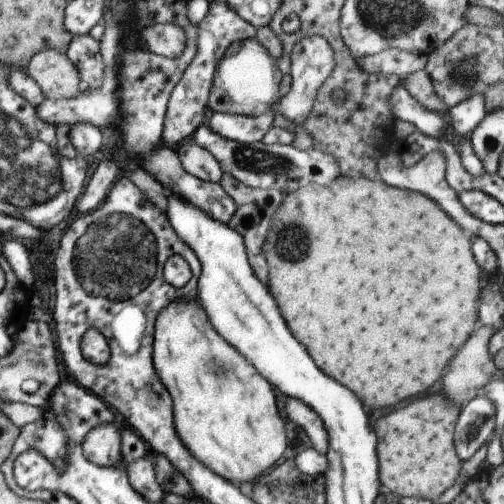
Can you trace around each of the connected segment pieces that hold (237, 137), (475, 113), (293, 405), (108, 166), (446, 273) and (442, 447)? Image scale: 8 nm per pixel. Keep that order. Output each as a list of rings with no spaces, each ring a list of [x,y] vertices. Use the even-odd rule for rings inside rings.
[[[271,111],[261,112],[259,116],[215,112],[206,119],[205,123],[209,126],[209,130],[213,130],[221,138],[240,144],[249,144],[263,138],[271,127],[272,115]]]
[[[473,93],[473,96],[461,100],[455,107],[448,109],[448,114],[451,128],[461,138],[466,138],[485,114],[484,98],[481,94]]]
[[[287,397],[282,399],[285,418],[303,430],[303,436],[307,436],[313,450],[325,456],[328,451],[328,434],[320,416],[317,416],[317,413],[313,412],[304,401]]]
[[[101,160],[95,171],[93,170],[91,173],[89,182],[85,184],[84,195],[77,200],[75,210],[80,214],[85,214],[85,212],[91,212],[93,208],[97,208],[115,182],[116,175],[117,167],[111,162]]]
[[[339,175],[329,185],[306,184],[299,190],[288,194],[279,208],[278,214],[272,219],[263,240],[262,253],[267,263],[268,288],[273,288],[273,296],[277,296],[277,304],[281,304],[281,312],[285,312],[285,320],[289,320],[289,328],[293,328],[293,336],[307,349],[308,355],[316,364],[321,364],[321,372],[325,376],[333,376],[333,380],[341,380],[347,388],[353,388],[361,400],[365,400],[367,408],[391,408],[401,400],[423,394],[431,388],[435,381],[444,374],[448,363],[456,352],[459,352],[469,334],[475,330],[475,302],[479,296],[480,265],[472,253],[472,242],[455,226],[455,222],[435,204],[432,198],[423,196],[420,192],[407,192],[387,186],[381,180],[364,178],[351,180]],[[387,338],[389,352],[399,352],[399,356],[387,356]]]
[[[441,392],[413,400],[375,422],[381,436],[380,482],[384,490],[396,497],[430,500],[440,498],[460,476],[463,462],[455,448],[455,426],[462,406],[448,400]]]

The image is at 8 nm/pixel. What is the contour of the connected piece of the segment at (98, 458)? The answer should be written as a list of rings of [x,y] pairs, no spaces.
[[[105,422],[85,434],[83,455],[93,464],[111,468],[124,459],[120,450],[120,428],[115,426],[114,422]]]

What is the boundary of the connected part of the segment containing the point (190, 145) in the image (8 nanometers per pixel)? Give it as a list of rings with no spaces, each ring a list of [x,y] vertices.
[[[190,139],[182,141],[175,150],[186,173],[206,182],[219,182],[221,167],[216,158],[204,147]]]

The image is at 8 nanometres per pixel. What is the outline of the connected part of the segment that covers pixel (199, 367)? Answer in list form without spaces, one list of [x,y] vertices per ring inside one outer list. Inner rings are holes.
[[[172,300],[172,302],[160,311],[156,318],[157,324],[157,344],[153,344],[153,368],[157,368],[157,376],[161,376],[161,380],[165,380],[165,388],[169,388],[169,392],[173,392],[173,416],[177,416],[177,436],[181,436],[181,440],[185,440],[185,446],[189,448],[189,452],[193,452],[193,456],[197,456],[197,460],[201,460],[201,464],[205,464],[207,468],[213,468],[213,472],[217,472],[217,476],[229,480],[231,484],[245,486],[245,484],[255,484],[261,476],[261,472],[265,472],[267,468],[275,466],[275,462],[283,456],[285,448],[287,448],[287,434],[285,434],[285,424],[281,420],[281,416],[277,414],[277,402],[275,402],[275,392],[271,388],[272,384],[266,377],[261,376],[257,372],[256,367],[233,345],[230,345],[216,329],[212,327],[208,320],[208,315],[196,300]]]

